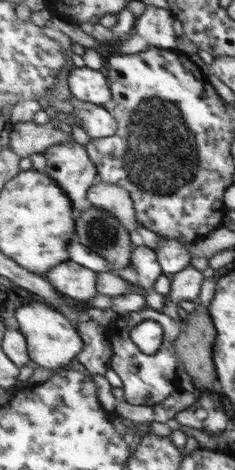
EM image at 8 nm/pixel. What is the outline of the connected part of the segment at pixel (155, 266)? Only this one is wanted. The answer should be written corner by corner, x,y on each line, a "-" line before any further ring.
145,245
137,246
133,263
120,274
130,284
146,290
154,288
164,275
157,251

